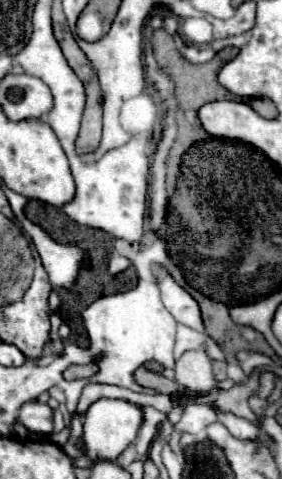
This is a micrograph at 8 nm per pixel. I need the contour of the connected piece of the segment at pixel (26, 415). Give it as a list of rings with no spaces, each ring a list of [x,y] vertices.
[[[29,401],[19,409],[19,421],[33,433],[49,435],[53,431],[53,409],[47,403]]]

